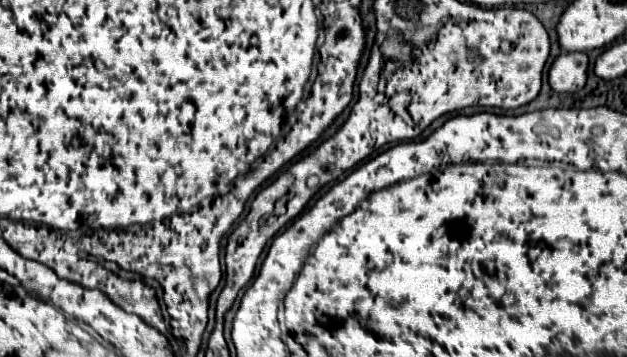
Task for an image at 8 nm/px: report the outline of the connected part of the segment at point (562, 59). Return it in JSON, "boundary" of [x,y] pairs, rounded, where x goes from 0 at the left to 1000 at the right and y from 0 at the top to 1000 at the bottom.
{"boundary":[[[898,146],[876,196],[876,241],[885,258],[920,258],[936,230],[936,146]]]}

